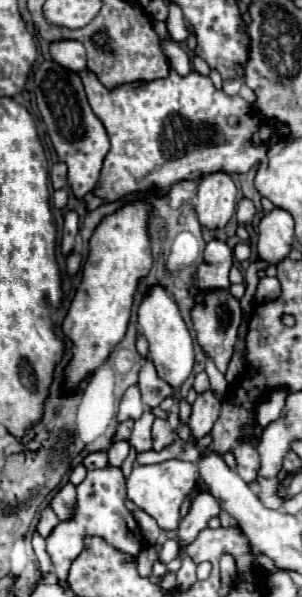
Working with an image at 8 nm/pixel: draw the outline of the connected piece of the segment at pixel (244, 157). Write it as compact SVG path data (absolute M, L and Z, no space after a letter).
M84 70L80 76L86 88L88 102L94 114L102 120L112 142L110 152L104 160L100 184L94 190L104 200L114 202L130 192L150 190L154 186L168 192L172 184L184 178L196 180L204 174L218 172L220 168L236 174L248 172L254 164L266 158L266 152L272 144L254 144L252 136L260 128L260 116L248 112L250 104L242 96L226 96L222 90L218 92L212 80L200 76L196 70L192 70L188 76L178 76L174 70L170 70L168 78L158 78L152 82L128 82L114 86L112 90L104 88L88 70Z

